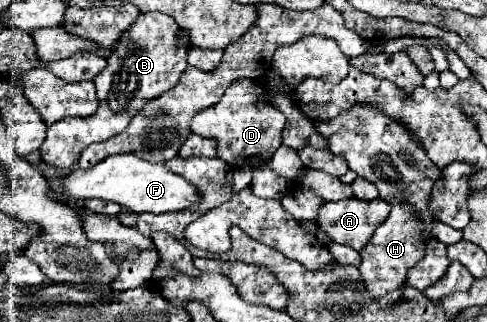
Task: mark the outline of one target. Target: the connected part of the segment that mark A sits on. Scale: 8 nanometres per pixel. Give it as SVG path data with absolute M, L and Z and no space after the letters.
M345 199L335 203L325 203L317 225L341 245L349 245L355 251L361 251L375 229L387 219L391 205L375 199L375 203L365 203L359 199Z

